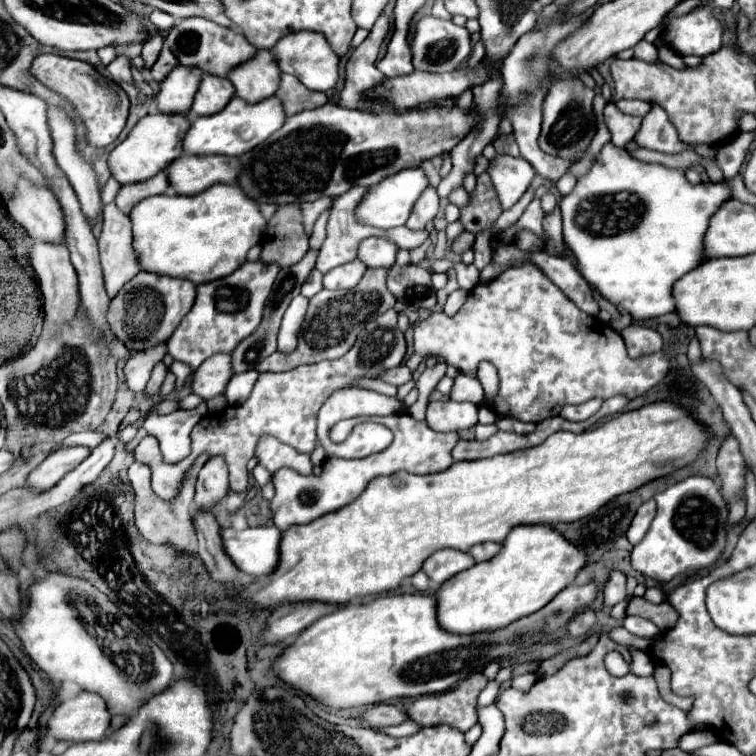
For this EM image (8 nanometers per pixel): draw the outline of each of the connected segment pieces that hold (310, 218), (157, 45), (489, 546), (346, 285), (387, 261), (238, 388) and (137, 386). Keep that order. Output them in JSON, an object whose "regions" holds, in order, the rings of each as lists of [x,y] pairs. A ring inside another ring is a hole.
{"regions":[[[[317,199],[311,203],[301,203],[301,211],[303,211],[303,225],[307,235],[311,235],[313,223],[317,221],[317,217],[321,215],[321,211],[325,211],[331,205],[331,199]]],[[[153,31],[147,39],[147,43],[143,45],[143,53],[141,53],[141,57],[145,59],[145,71],[149,71],[149,67],[157,61],[161,47],[163,47],[163,37],[157,31]]],[[[481,543],[481,545],[475,545],[469,553],[473,555],[475,561],[487,561],[487,559],[493,559],[499,551],[501,551],[501,545],[497,543]]],[[[353,259],[345,265],[339,265],[339,267],[331,269],[323,277],[323,287],[325,289],[351,289],[361,281],[365,271],[367,271],[367,267],[359,259]]],[[[367,237],[357,253],[367,267],[391,267],[395,263],[395,255],[397,245],[387,237]]],[[[251,369],[251,371],[245,371],[245,373],[233,375],[231,381],[227,383],[227,389],[225,389],[227,401],[229,401],[231,405],[239,405],[239,403],[243,403],[245,399],[249,399],[257,377],[259,377],[259,371],[257,371],[257,369]]],[[[161,343],[159,347],[153,347],[153,349],[145,349],[145,351],[137,351],[123,367],[123,373],[125,373],[125,383],[131,391],[135,393],[141,393],[149,381],[149,375],[151,375],[151,369],[157,361],[163,359],[163,355],[167,353],[167,347],[165,343]]]]}

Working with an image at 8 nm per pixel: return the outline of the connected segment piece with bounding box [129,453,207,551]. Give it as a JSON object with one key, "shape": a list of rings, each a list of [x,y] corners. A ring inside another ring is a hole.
{"shape":[[[199,455],[193,463],[193,469],[189,473],[189,477],[185,477],[185,483],[181,485],[177,497],[173,499],[161,499],[159,495],[155,495],[155,491],[151,489],[151,469],[143,463],[133,463],[129,467],[129,481],[135,489],[135,523],[137,523],[137,529],[141,531],[141,535],[145,539],[149,539],[151,543],[169,543],[181,551],[193,551],[193,543],[191,543],[191,537],[193,537],[193,523],[191,523],[191,515],[189,515],[189,509],[191,509],[191,503],[193,503],[193,495],[195,495],[195,479],[197,479],[197,473],[201,469],[201,465],[207,461],[207,455]]]}

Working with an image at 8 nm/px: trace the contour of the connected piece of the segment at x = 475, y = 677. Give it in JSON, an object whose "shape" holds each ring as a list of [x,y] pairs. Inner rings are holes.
{"shape":[[[479,671],[463,679],[457,687],[445,693],[419,697],[407,707],[409,719],[417,721],[423,727],[447,723],[465,733],[477,723],[475,703],[477,703],[477,695],[485,685],[487,685],[487,677]]]}

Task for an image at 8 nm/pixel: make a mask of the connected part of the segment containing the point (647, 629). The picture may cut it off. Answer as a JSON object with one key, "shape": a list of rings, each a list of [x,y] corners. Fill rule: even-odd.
{"shape":[[[625,617],[623,627],[629,633],[639,635],[639,637],[647,637],[647,639],[655,637],[655,623],[651,623],[649,619],[643,619],[643,617]]]}

